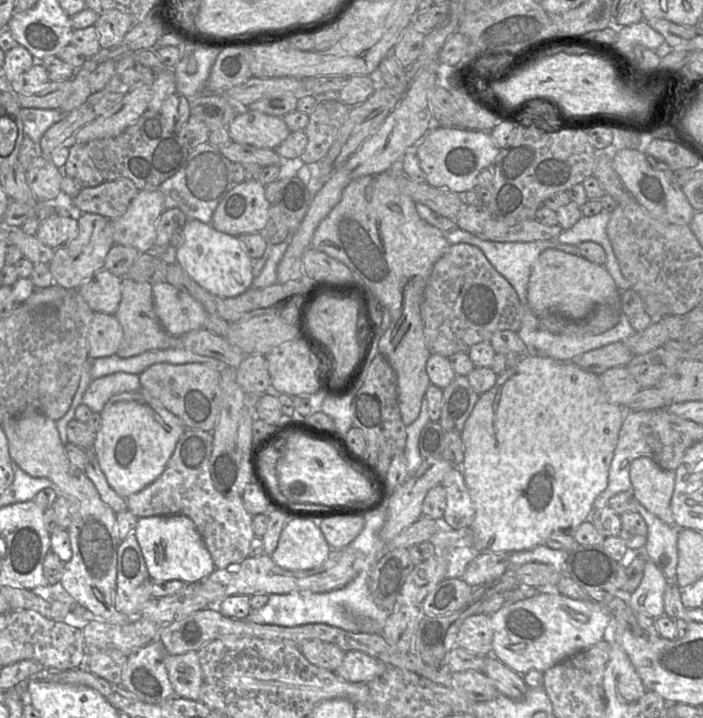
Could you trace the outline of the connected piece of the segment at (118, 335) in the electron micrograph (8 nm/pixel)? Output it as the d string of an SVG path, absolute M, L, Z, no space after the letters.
M95 312L88 333L89 358L108 357L117 353L123 340L123 329L112 314Z

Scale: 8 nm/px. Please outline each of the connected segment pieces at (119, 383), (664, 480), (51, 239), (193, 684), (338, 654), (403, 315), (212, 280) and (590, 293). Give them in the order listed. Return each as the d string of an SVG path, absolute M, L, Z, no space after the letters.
M116 372L93 379L83 395L82 404L100 413L111 397L140 389L139 375Z
M639 457L630 465L635 498L669 525L676 525L671 509L675 471L662 469L651 457Z
M50 216L44 219L36 233L37 239L55 250L68 245L78 233L78 220L69 216Z
M197 651L167 654L164 663L175 696L198 701L203 674Z
M319 639L304 640L299 644L299 649L310 663L333 672L345 656L337 645Z
M389 169L351 181L344 189L341 200L315 230L311 247L344 263L352 271L355 279L364 285L388 312L390 324L380 338L378 351L387 359L396 374L400 414L402 421L408 426L419 416L422 399L431 385L426 372L426 363L431 354L423 333L421 303L435 263L451 244L444 232L419 216L416 202L400 190L395 174L404 173Z
M189 219L182 229L184 241L176 249L176 258L185 273L199 286L221 298L238 297L251 289L254 281L252 262L238 237L195 219Z
M558 249L544 250L535 261L527 290L527 303L536 316L557 313L571 320L582 320L613 294L620 294L604 265L593 263Z

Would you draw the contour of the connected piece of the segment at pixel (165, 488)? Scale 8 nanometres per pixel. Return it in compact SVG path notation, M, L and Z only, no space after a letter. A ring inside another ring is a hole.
M186 429L169 459L165 470L150 485L126 498L127 509L137 517L155 515L186 515L195 524L217 569L225 569L249 557L250 544L255 537L253 517L244 507L242 496L226 497L213 484L210 474L210 459L213 450L212 432L201 429Z

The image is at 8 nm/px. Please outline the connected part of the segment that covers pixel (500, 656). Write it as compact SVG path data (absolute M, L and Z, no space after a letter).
M556 590L503 606L490 615L493 629L492 655L519 675L530 670L545 672L576 653L607 638L612 616L600 603L591 599L576 600Z

